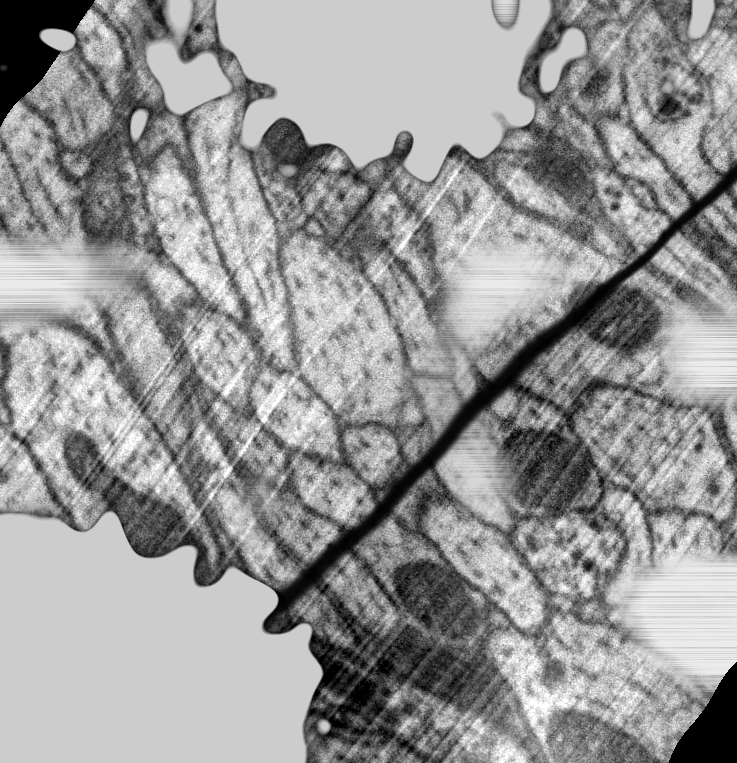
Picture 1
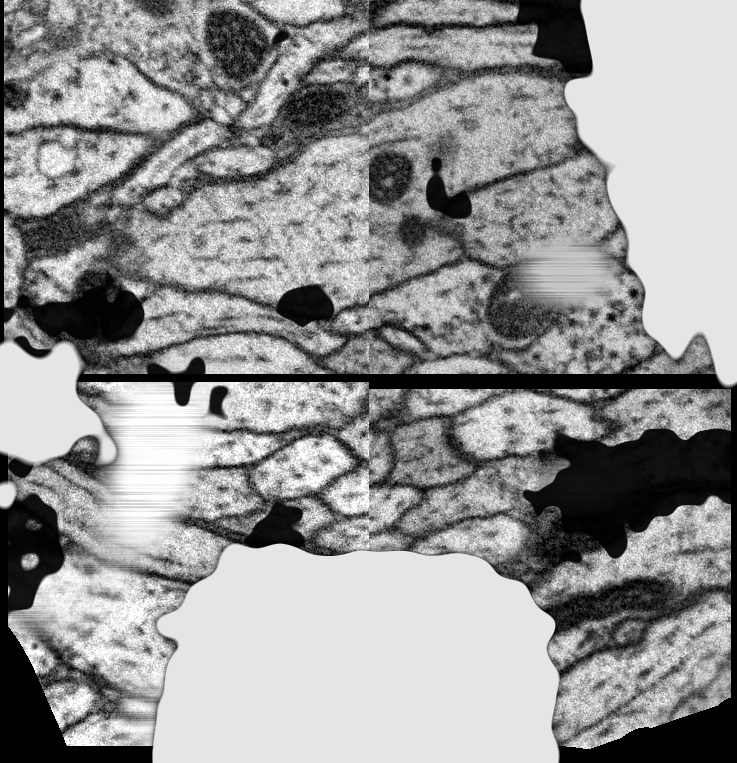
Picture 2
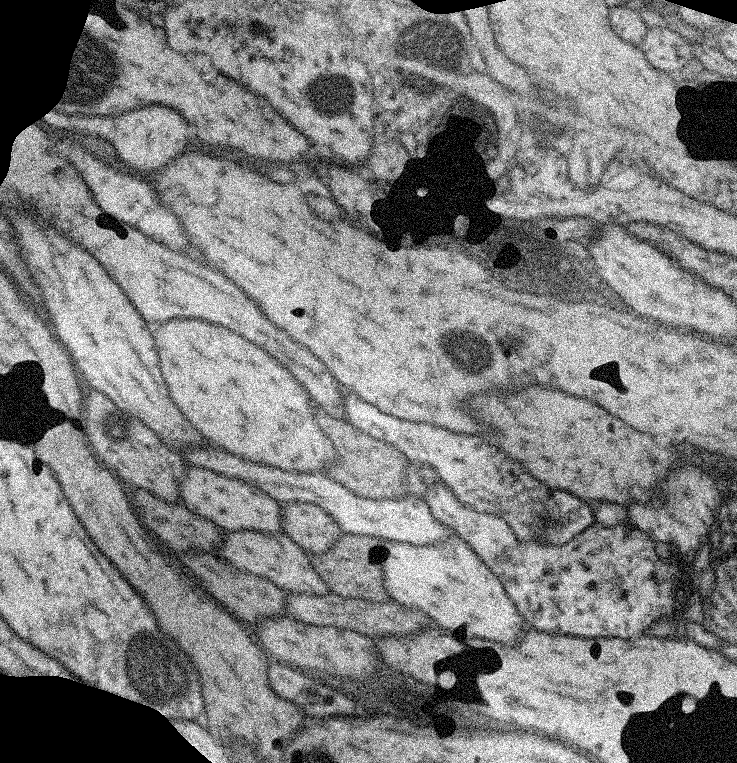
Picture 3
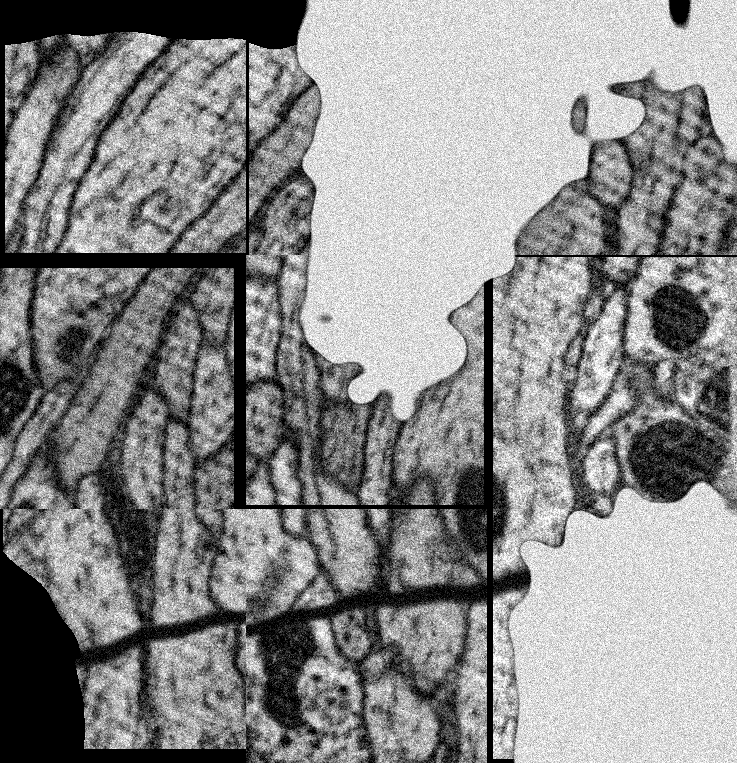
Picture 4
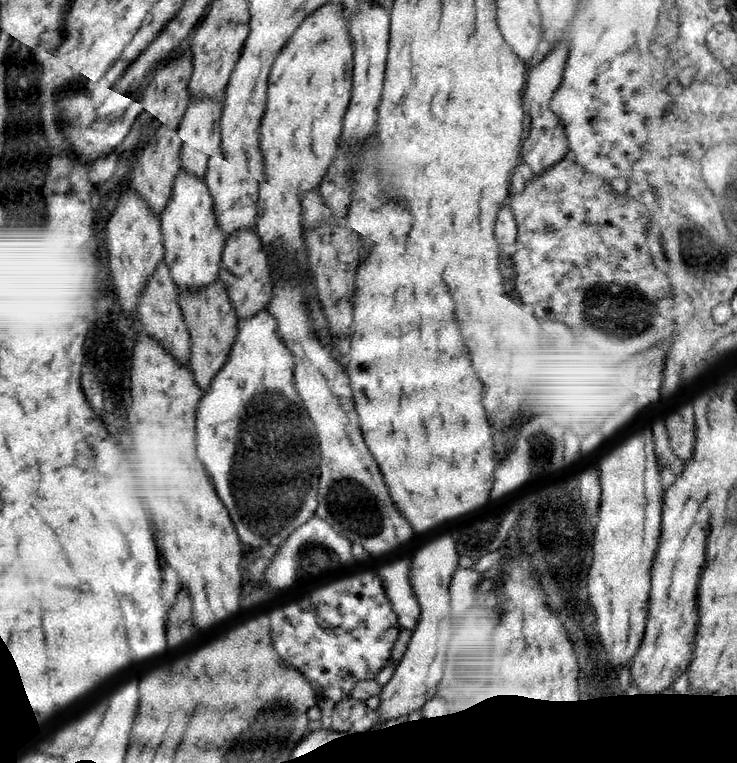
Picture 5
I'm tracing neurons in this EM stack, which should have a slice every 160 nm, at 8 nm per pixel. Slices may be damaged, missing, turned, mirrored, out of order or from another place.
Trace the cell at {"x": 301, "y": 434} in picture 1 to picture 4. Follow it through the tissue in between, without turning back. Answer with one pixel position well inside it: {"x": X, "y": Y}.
{"x": 254, "y": 328}

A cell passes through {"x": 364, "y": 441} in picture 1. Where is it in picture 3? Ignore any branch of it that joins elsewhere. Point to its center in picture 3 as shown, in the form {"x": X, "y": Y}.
{"x": 307, "y": 525}

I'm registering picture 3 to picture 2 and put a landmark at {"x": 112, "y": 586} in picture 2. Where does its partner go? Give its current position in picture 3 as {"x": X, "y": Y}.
{"x": 30, "y": 494}

